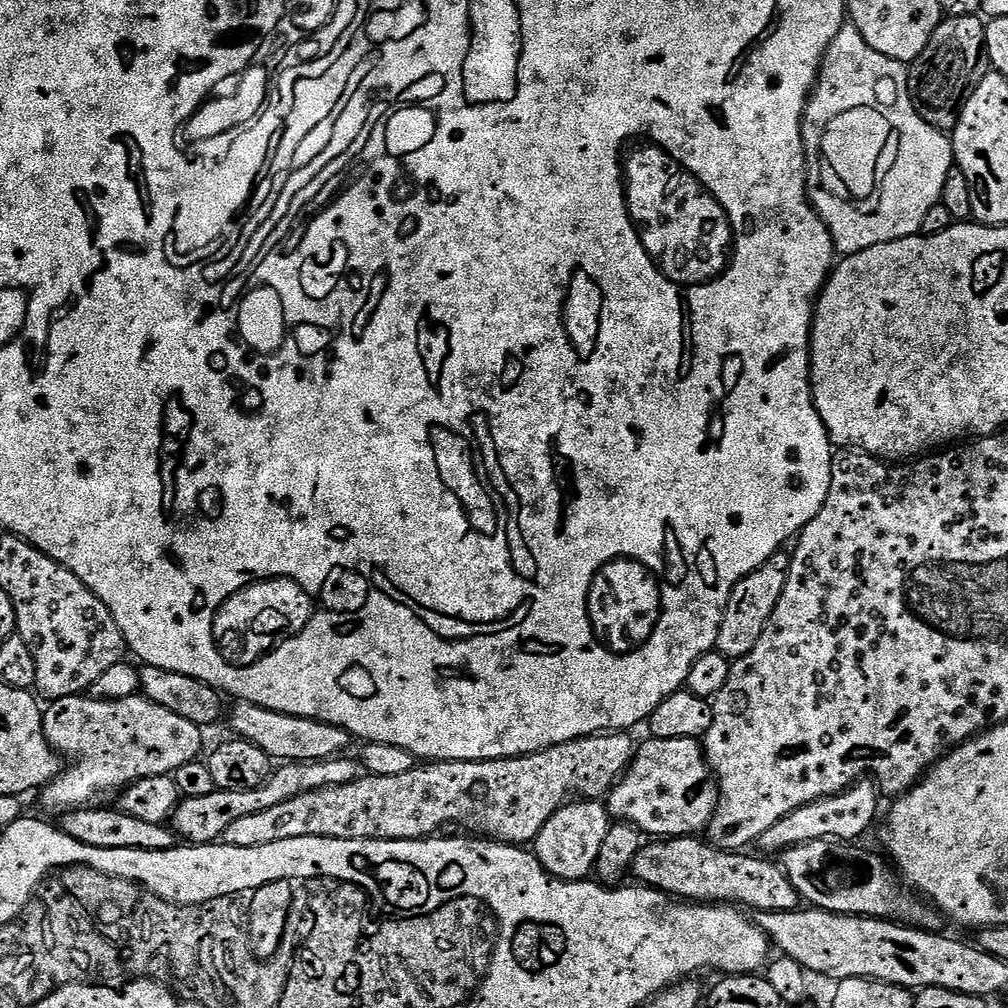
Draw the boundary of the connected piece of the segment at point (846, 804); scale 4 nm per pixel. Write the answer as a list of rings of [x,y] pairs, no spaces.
[[[871,779],[857,780],[855,784],[851,784],[846,790],[842,790],[833,796],[823,796],[821,800],[810,802],[806,806],[786,814],[786,818],[774,822],[774,826],[770,826],[770,830],[766,830],[766,834],[760,836],[759,847],[764,847],[765,850],[763,849],[763,851],[768,854],[782,854],[788,848],[793,848],[806,842],[818,842],[819,840],[859,841],[861,839],[859,836],[864,836],[871,830],[872,823],[876,820],[876,811],[880,808],[880,800],[882,801],[882,793]]]

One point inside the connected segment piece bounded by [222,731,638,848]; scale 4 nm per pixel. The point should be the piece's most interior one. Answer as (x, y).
(508, 800)

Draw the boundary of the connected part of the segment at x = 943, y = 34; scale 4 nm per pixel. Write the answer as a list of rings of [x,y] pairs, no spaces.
[[[979,15],[941,19],[930,42],[926,42],[926,50],[922,50],[907,69],[910,98],[918,114],[930,126],[945,134],[951,133],[963,107],[978,89],[983,76],[990,71],[985,21]]]

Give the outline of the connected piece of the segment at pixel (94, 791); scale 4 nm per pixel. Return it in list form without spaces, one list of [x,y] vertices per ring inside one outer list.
[[[89,694],[67,696],[51,701],[43,709],[43,714],[44,733],[49,744],[67,759],[68,756],[72,759],[72,768],[65,767],[39,793],[41,802],[48,808],[86,808],[103,801],[100,799],[107,792],[123,790],[136,780],[175,774],[178,766],[201,755],[200,747],[204,744],[205,733],[197,724],[174,714],[174,710],[166,710],[166,706],[158,706],[158,702],[150,702],[143,694],[117,700],[96,700]]]

